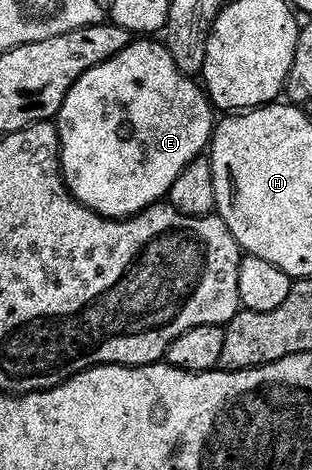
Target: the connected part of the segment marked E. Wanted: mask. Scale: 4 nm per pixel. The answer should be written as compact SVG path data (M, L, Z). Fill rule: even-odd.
M130 48L119 52L111 60L99 64L94 70L87 71L85 76L73 85L71 92L67 92L67 100L63 100L63 108L57 113L55 119L61 141L61 171L65 177L65 183L75 196L75 200L79 200L82 206L91 208L99 216L124 220L133 218L137 214L143 213L147 207L156 206L162 200L168 199L169 189L175 184L175 180L179 180L179 176L183 176L186 168L210 149L213 140L215 129L213 114L215 115L215 110L204 89L198 83L196 86L195 83L197 82L192 77L181 74L166 48L159 48L159 50Z

